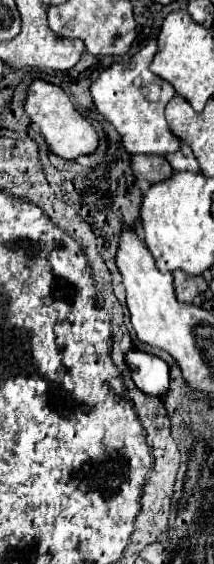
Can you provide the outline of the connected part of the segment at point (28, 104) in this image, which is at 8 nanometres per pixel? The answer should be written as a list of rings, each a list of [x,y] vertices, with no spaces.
[[[35,79],[27,89],[27,95],[23,101],[23,111],[27,113],[31,123],[41,129],[41,135],[45,137],[49,149],[55,155],[59,155],[61,159],[75,159],[79,155],[89,155],[97,149],[99,137],[97,137],[93,125],[87,119],[83,119],[83,115],[73,107],[73,103],[69,101],[69,97],[65,95],[65,91],[61,87]]]

